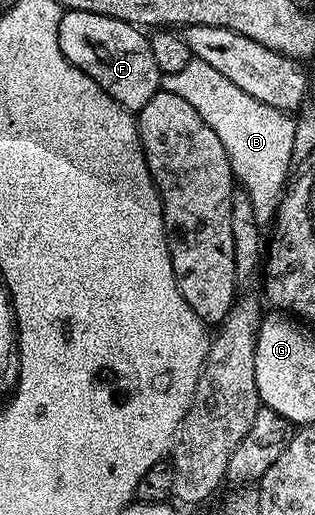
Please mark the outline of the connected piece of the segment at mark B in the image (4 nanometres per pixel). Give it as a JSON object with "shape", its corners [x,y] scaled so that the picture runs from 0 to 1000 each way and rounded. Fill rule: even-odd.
{"shape":[[[622,113],[575,138],[517,144],[511,175],[590,194],[692,264],[733,311],[740,346],[794,379],[813,429],[829,441],[848,439],[873,423],[908,363],[908,340],[933,313],[937,229],[905,214],[806,192],[717,146]]]}

